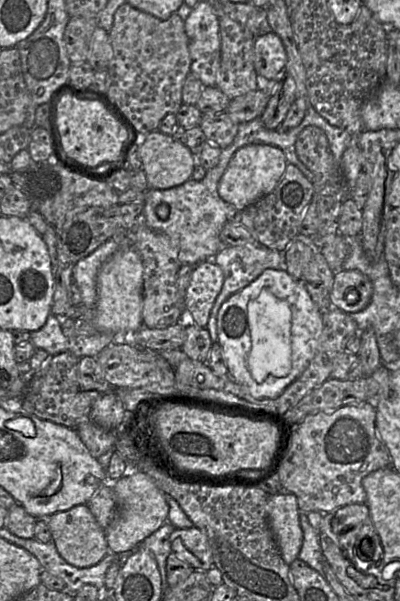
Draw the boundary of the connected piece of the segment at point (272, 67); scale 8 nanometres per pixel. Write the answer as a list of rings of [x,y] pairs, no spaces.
[[[269,32],[254,40],[254,67],[262,80],[277,79],[285,69],[287,55],[280,37]]]

